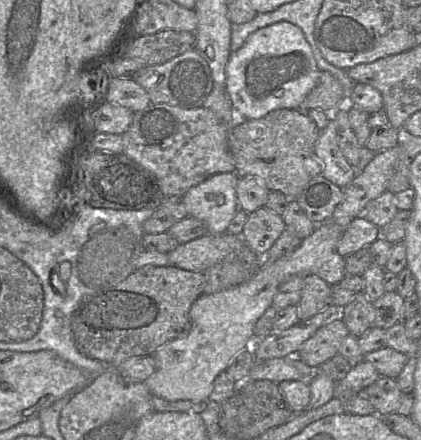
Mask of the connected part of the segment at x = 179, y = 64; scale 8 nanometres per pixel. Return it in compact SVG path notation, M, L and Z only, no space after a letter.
M196 48L157 65L145 65L135 81L147 92L151 103L164 103L185 109L202 107L213 90L212 72Z

